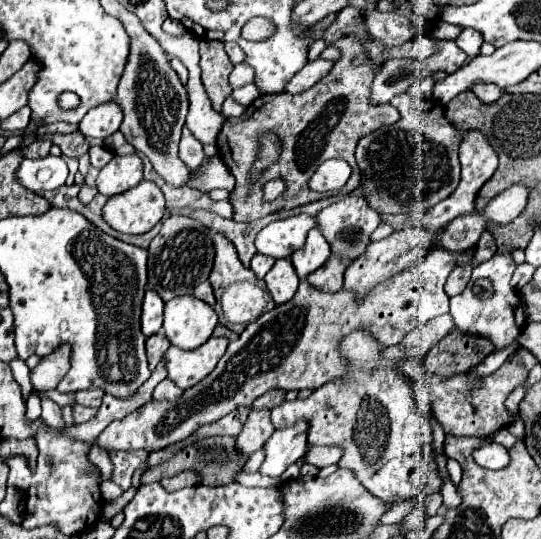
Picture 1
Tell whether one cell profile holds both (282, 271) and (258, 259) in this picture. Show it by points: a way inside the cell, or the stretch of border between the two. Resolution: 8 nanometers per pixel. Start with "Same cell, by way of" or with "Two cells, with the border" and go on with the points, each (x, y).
Two cells, with the border (264, 279), (265, 276), (269, 273), (269, 270), (271, 270), (271, 268), (273, 268), (273, 266), (275, 265), (276, 259)

